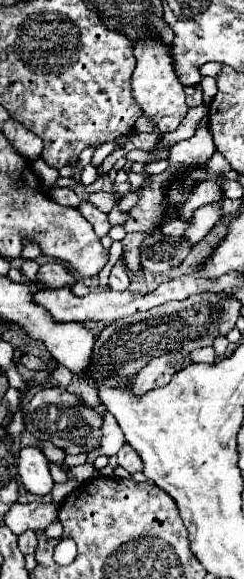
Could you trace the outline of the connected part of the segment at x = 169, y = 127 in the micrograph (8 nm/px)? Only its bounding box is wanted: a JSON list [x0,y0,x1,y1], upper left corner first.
[132,36,188,134]

